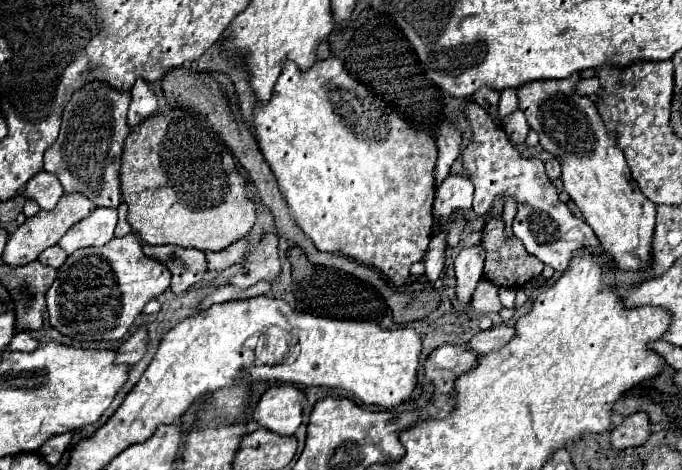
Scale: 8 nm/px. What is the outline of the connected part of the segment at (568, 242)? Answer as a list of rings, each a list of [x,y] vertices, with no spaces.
[[[468,104],[468,120],[474,132],[472,144],[462,152],[464,174],[474,182],[474,210],[486,214],[496,196],[516,196],[518,214],[514,218],[514,236],[522,240],[526,250],[536,256],[540,262],[552,266],[558,272],[568,270],[570,258],[580,248],[592,248],[596,254],[604,254],[596,234],[582,220],[576,218],[564,202],[558,198],[558,190],[548,180],[544,172],[544,162],[536,158],[522,158],[516,146],[508,140],[504,130],[498,130],[492,118],[478,104]]]

